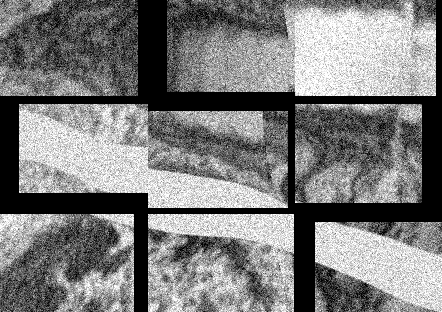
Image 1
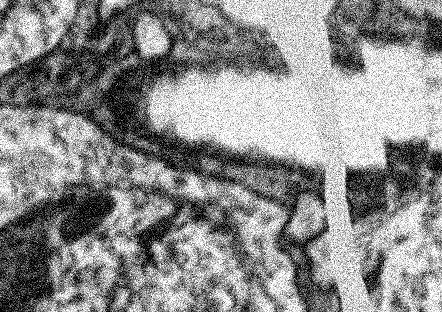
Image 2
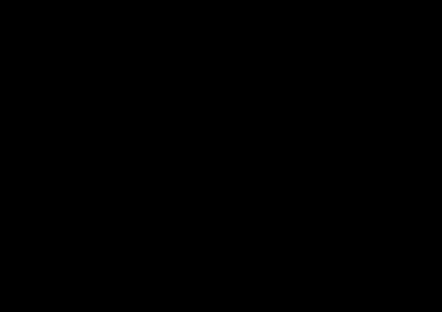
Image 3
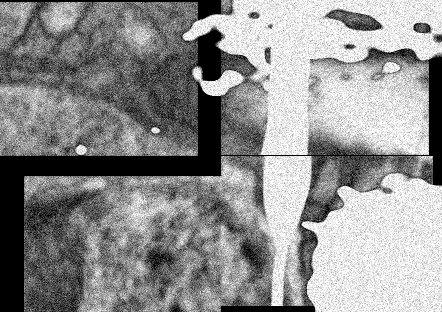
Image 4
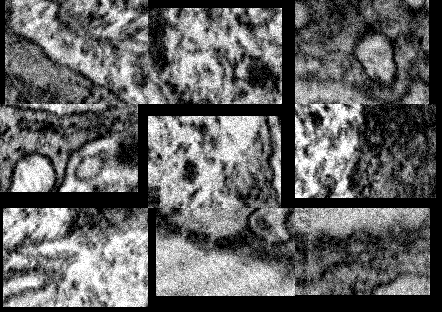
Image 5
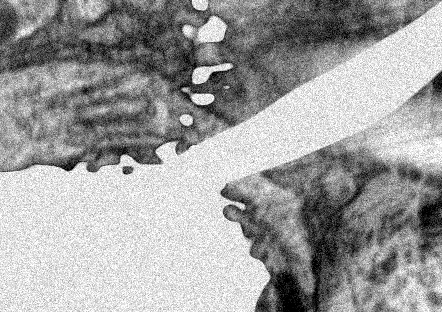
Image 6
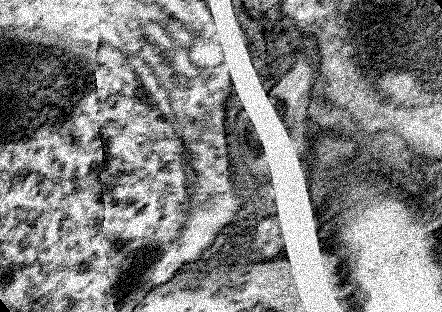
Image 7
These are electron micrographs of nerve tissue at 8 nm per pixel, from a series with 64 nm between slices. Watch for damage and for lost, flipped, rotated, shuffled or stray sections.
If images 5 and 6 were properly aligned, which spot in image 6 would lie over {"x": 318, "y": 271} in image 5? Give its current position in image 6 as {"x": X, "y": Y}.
{"x": 393, "y": 2}

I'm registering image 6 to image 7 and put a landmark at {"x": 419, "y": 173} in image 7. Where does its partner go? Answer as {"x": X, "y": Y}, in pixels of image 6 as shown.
{"x": 347, "y": 14}

